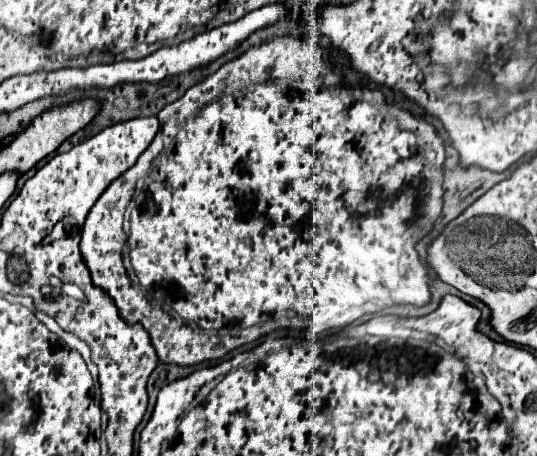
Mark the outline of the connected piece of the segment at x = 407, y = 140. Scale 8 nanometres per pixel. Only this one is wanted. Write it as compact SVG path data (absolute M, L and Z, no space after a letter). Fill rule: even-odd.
M275 38L273 42L261 44L259 48L249 48L243 56L239 56L239 58L235 58L235 60L223 64L215 74L211 74L211 76L205 78L203 82L191 86L191 88L185 92L185 96L181 96L179 100L167 104L167 106L157 114L157 118L159 118L159 122L161 122L161 128L159 128L155 140L151 142L151 148L147 148L147 152L143 152L143 156L135 162L135 168L129 168L123 176L119 176L119 180L113 180L113 182L111 182L111 186L109 186L109 188L103 192L103 196L95 202L95 208L89 212L87 222L85 222L85 226L83 226L83 232L81 232L81 254L83 254L83 260L85 260L87 268L91 270L93 282L95 282L97 286L101 286L103 290L109 292L109 296L115 300L115 306L119 308L119 314L121 314L127 322L131 322L131 324L133 324L133 322L141 322L143 328L149 332L151 342L153 342L153 346L155 346L157 356L159 356L161 362L179 364L179 366L191 366L191 364L199 364L199 362L203 362L203 360L217 360L217 358L223 358L229 350L233 350L233 348L237 348L237 346L241 346L241 344L249 344L249 342L257 340L257 338L263 336L263 334L269 334L269 332L273 332L273 330L277 330L277 328L291 328L291 320L295 320L295 316L305 318L306 339L315 341L319 340L320 335L324 334L324 332L329 332L333 329L341 329L343 326L351 324L353 320L359 319L365 313L375 313L383 307L386 308L394 304L413 304L413 306L421 306L421 304L425 304L425 302L429 300L427 274L425 274L425 268L421 266L421 262L419 262L419 258L417 258L413 246L415 246L415 242L417 242L421 236L425 236L425 234L431 230L433 222L437 220L437 216L439 216L439 212L441 212L441 206L439 206L439 204L441 204L441 196L443 196L441 182L443 182L443 160L445 160L445 146L443 146L443 140L437 138L437 132L435 132L435 128L433 128L431 124L425 124L423 120L419 120L419 118L415 118L415 116L409 116L407 112L397 110L395 106L389 106L389 104L385 102L383 94L379 94L379 92L355 92L355 90L341 88L341 84L339 84L339 72L333 70L333 68L327 64L325 52L323 52L321 46L315 44L311 38ZM139 176L147 176L147 178L145 178L143 186L135 192L135 182L137 182ZM129 202L131 202L131 234L129 234L131 252L129 252L129 256L131 256L131 264L133 264L133 268L135 268L135 272L137 272L137 276L139 276L141 286L143 286L147 292L151 292L153 298L155 298L159 304L169 306L169 308L175 310L177 314L181 312L179 316L181 316L183 320L191 320L191 322L195 322L199 328L191 328L191 326L185 324L183 320L175 320L169 312L165 312L163 308L159 308L159 306L155 306L151 300L147 300L147 296L143 294L141 288L133 288L133 282L131 282L131 278L129 278L129 274L125 272L125 266L123 266L123 246L125 246L125 242L127 242L127 234L123 232L123 214L125 214ZM207 308L219 308L219 310L217 310L219 314L203 314L203 312L207 312Z

